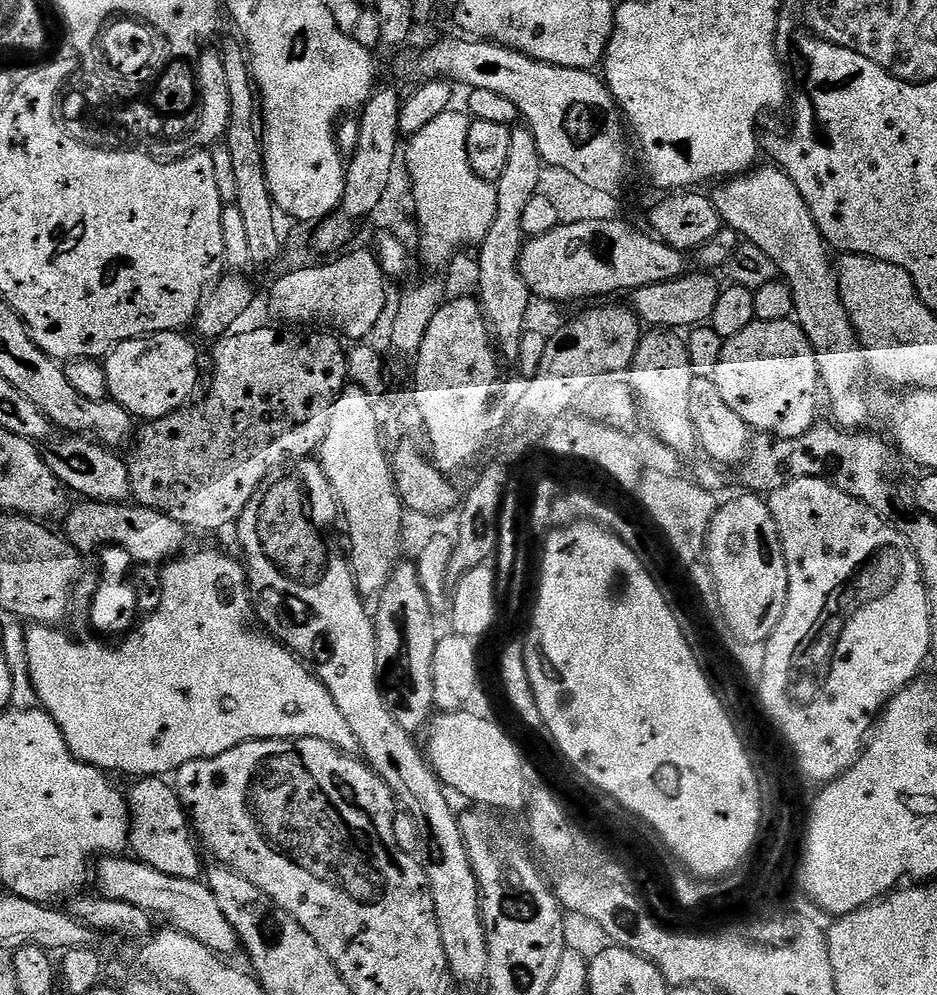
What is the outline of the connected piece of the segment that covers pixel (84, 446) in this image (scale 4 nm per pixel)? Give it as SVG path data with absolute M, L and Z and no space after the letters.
M64 434L61 437L61 440L53 439L47 445L49 448L43 449L42 455L65 489L72 491L73 488L80 498L97 504L122 504L131 497L128 465L121 457L120 460L116 457L117 453L113 449L76 434Z

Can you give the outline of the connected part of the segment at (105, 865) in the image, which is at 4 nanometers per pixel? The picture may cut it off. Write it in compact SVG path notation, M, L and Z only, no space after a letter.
M117 854L105 856L95 865L94 880L100 883L99 895L103 899L130 902L130 906L146 910L149 917L161 916L172 923L169 925L175 931L185 932L221 958L228 958L235 948L237 951L241 947L238 934L234 934L234 926L230 926L226 914L222 914L222 906L218 906L218 901L203 879L174 878L140 860Z

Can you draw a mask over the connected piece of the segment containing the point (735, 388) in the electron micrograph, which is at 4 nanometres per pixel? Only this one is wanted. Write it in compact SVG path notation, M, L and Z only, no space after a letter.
M753 320L742 334L727 337L722 350L722 358L718 362L711 378L722 393L726 406L748 424L749 429L760 434L777 436L778 438L798 438L816 427L816 395L821 395L820 371L811 342L800 329L800 325L792 320L782 322L762 322Z

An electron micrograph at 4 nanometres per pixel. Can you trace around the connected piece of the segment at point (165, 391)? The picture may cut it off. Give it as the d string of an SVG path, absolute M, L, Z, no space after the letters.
M177 330L127 340L112 349L103 361L109 397L118 401L137 421L169 416L193 399L191 396L200 384L200 352L184 335Z

